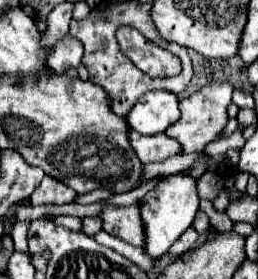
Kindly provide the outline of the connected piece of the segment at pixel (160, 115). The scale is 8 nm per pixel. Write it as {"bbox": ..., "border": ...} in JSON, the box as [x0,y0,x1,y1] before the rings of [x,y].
{"bbox":[125,90,179,136],"border":[[[153,90],[145,94],[125,116],[127,126],[147,136],[165,132],[177,120],[179,120],[179,100],[173,92],[165,90]]]}

